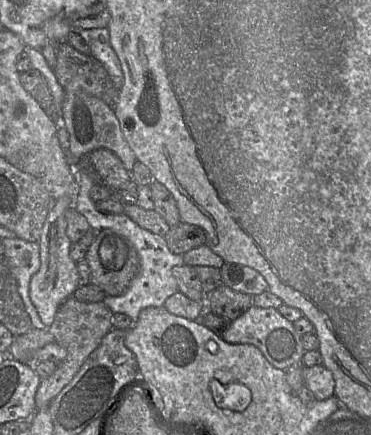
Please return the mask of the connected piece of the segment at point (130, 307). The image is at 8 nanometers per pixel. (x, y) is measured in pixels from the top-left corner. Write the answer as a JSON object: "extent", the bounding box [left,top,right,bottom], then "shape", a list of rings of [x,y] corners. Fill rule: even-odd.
{"extent":[74,169,185,323],"shape":[[[83,169],[83,171],[77,171],[77,175],[79,193],[74,203],[75,209],[87,218],[92,228],[99,231],[112,229],[128,238],[138,253],[140,269],[138,274],[132,280],[127,291],[119,296],[106,295],[103,300],[104,304],[112,311],[113,314],[126,314],[131,318],[133,323],[136,323],[142,309],[146,307],[161,307],[164,305],[164,302],[168,297],[179,291],[172,269],[174,266],[181,266],[185,264],[183,255],[175,254],[170,251],[165,236],[154,234],[140,227],[125,213],[106,215],[98,211],[94,200],[90,197],[90,190],[96,183],[93,178],[93,169]]]}

